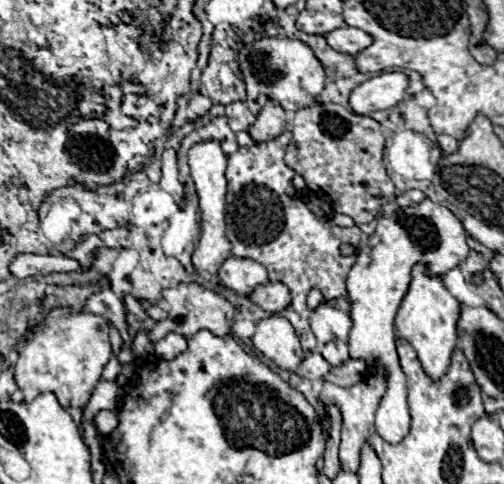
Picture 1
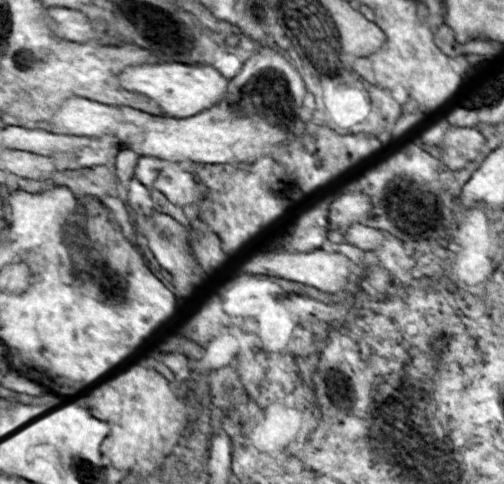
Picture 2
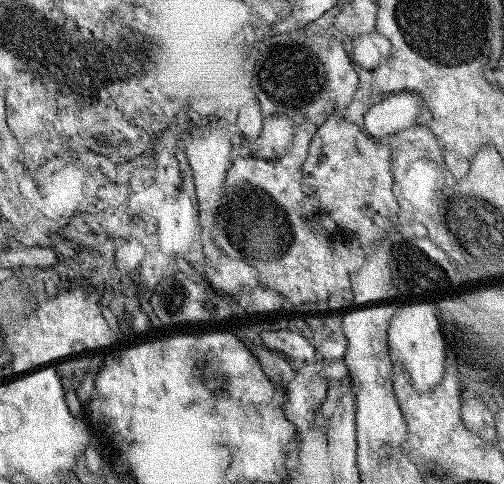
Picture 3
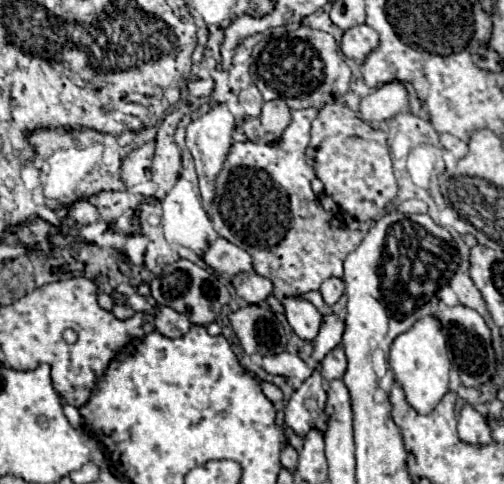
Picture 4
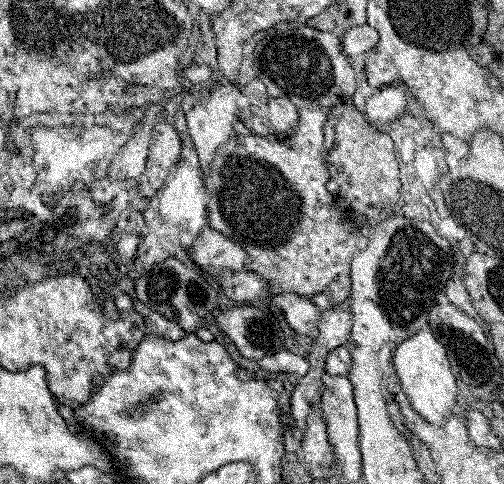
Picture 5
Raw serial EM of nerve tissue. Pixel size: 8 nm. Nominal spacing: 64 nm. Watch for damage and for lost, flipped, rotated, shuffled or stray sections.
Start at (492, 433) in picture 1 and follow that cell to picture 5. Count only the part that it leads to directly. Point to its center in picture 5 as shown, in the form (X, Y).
(479, 425)

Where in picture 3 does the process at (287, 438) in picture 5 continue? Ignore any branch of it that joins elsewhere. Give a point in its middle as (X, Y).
(292, 453)

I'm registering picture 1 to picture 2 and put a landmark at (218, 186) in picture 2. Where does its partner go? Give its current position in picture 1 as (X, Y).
(322, 275)

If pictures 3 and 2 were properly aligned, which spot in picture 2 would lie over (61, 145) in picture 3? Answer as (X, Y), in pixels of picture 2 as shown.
(333, 432)

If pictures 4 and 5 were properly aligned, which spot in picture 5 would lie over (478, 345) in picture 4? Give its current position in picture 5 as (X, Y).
(480, 355)

